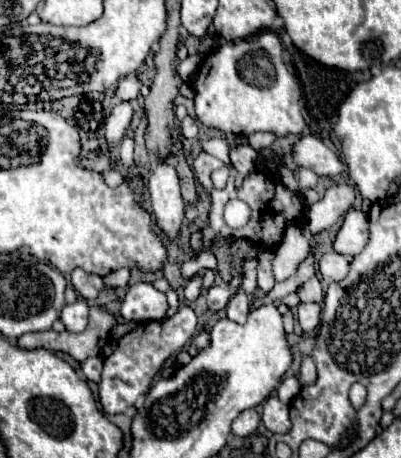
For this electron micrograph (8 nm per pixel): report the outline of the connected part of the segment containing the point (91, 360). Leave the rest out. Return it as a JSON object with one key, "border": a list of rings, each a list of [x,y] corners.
{"border":[[[88,357],[82,365],[80,365],[84,377],[88,381],[98,383],[100,381],[100,373],[102,373],[102,357]]]}

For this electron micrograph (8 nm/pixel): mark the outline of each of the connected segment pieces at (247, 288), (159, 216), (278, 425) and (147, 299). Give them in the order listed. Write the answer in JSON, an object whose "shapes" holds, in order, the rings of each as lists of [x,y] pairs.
{"shapes":[[[[252,259],[252,261],[250,261],[250,269],[248,269],[248,261],[244,261],[244,277],[242,277],[242,289],[244,289],[244,293],[246,293],[246,295],[254,293],[254,289],[256,289],[256,267],[258,267],[256,259]]],[[[158,161],[156,167],[148,175],[148,195],[150,195],[152,213],[156,217],[156,223],[168,237],[174,237],[184,221],[184,199],[180,195],[180,179],[178,179],[176,167],[168,165],[166,161]]],[[[270,397],[264,403],[262,411],[262,423],[268,431],[272,433],[286,433],[290,429],[290,419],[288,419],[288,405],[284,405],[278,397]]],[[[136,283],[128,289],[120,307],[120,315],[126,321],[144,323],[144,321],[162,319],[166,309],[168,309],[168,303],[164,293],[154,289],[152,283]]]]}

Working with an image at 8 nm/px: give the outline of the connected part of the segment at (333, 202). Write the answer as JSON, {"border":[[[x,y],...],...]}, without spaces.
{"border":[[[338,183],[326,189],[324,197],[308,207],[306,223],[310,231],[316,235],[320,231],[330,229],[356,201],[356,189],[350,183]]]}

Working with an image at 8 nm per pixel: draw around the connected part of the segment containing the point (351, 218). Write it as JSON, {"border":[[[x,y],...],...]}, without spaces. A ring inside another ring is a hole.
{"border":[[[354,207],[344,215],[344,223],[334,239],[334,251],[344,257],[352,257],[360,253],[360,249],[366,245],[366,239],[368,239],[368,217],[364,211]]]}

